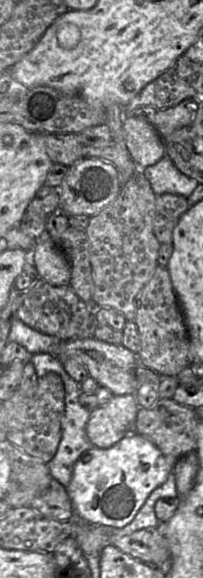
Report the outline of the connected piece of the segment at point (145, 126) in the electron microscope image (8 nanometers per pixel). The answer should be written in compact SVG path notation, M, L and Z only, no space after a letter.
M128 115L123 132L127 150L139 169L156 164L166 155L164 140L148 122Z

